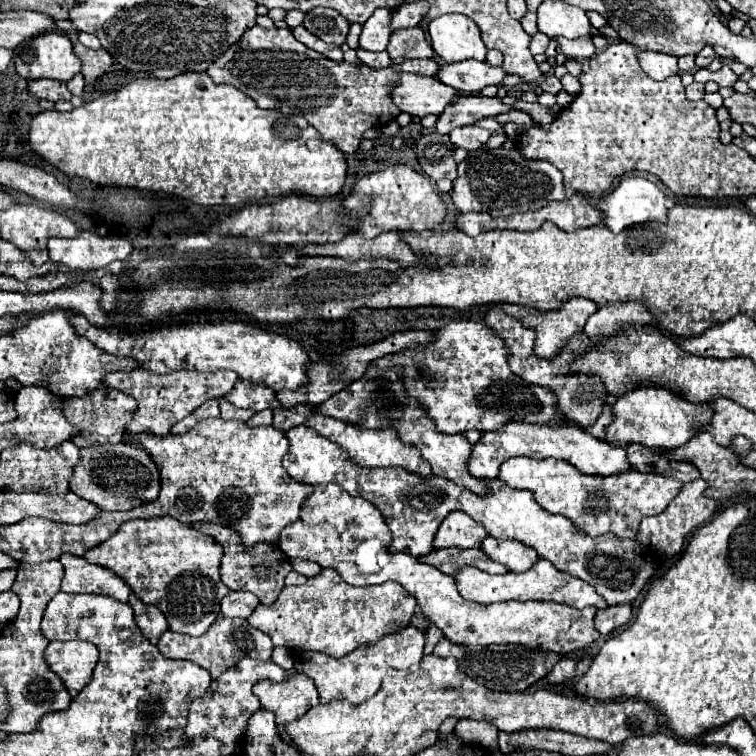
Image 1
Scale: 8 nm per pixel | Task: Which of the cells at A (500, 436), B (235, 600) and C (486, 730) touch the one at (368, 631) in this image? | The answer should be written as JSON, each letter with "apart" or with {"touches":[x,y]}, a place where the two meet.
{"A":"apart","B":{"touches":[252,612]},"C":"apart"}

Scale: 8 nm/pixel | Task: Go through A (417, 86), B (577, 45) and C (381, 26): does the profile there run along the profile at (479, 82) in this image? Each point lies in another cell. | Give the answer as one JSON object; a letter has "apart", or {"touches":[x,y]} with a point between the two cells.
{"A":{"touches":[447,85]},"B":"apart","C":"apart"}

